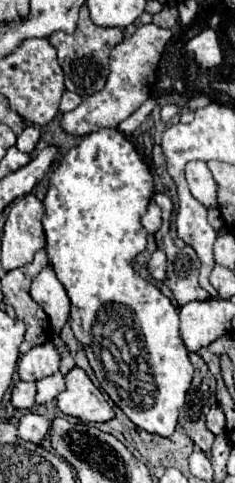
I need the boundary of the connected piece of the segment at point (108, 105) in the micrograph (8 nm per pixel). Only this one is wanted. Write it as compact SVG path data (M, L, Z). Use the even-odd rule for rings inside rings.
M150 23L150 25L138 27L132 37L126 37L122 43L118 43L110 53L110 75L104 89L88 97L74 111L64 113L60 117L62 127L68 133L76 133L76 135L88 135L104 127L118 127L120 121L132 115L148 99L150 87L154 85L154 79L156 79L156 67L158 67L160 55L172 35L174 35L172 29L156 27L154 23Z

